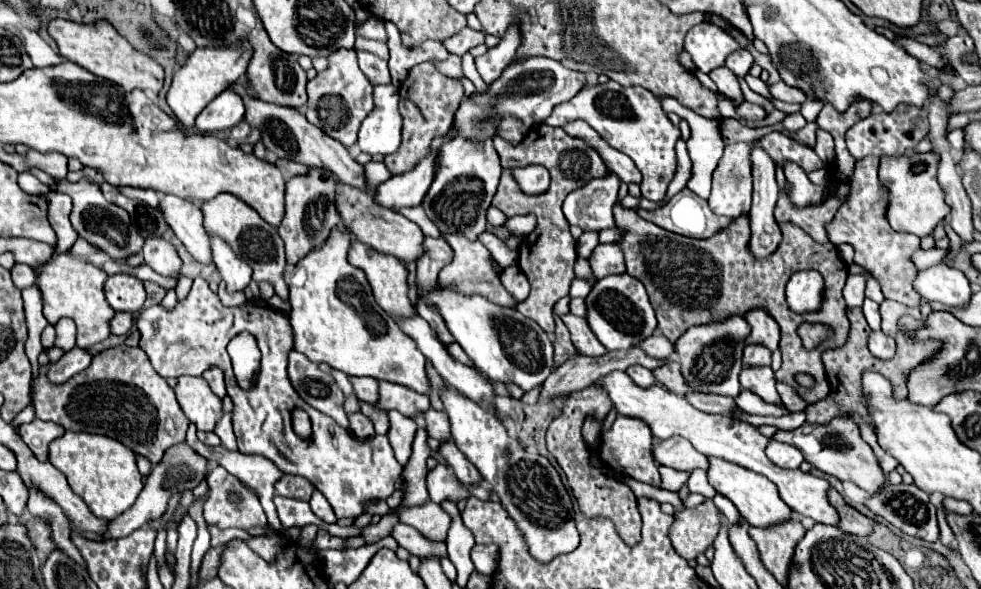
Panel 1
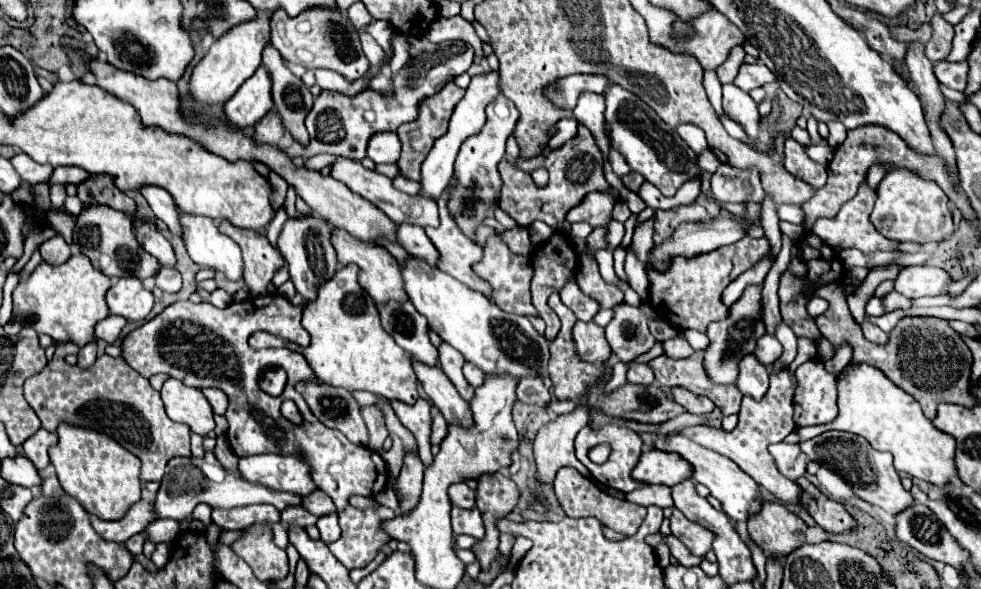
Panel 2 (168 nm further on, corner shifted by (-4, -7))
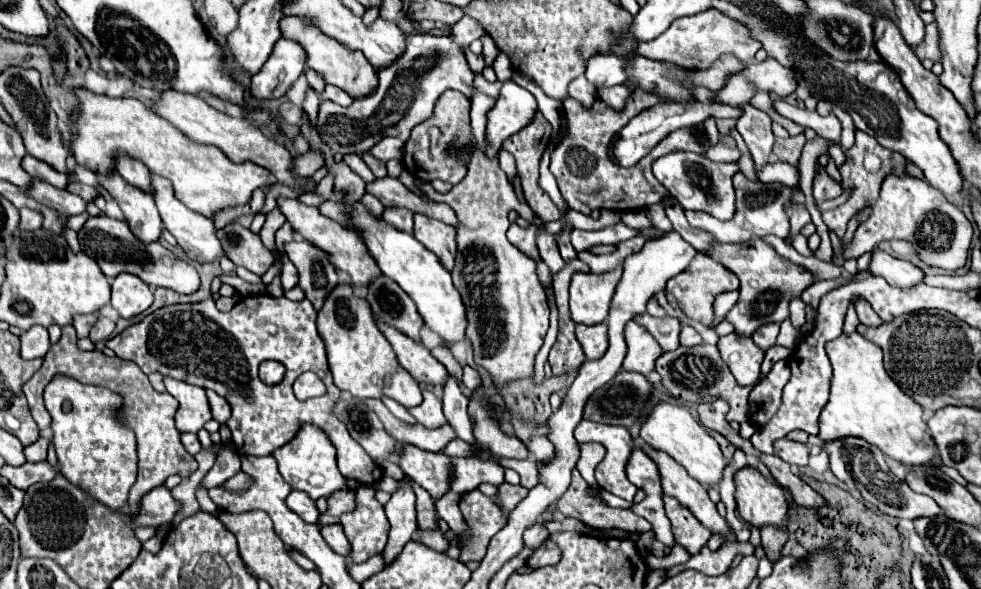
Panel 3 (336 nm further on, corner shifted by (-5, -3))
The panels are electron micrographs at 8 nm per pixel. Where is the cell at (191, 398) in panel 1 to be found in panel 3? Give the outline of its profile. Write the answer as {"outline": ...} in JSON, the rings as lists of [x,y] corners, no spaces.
{"outline":[[[165,378],[163,382],[167,392],[179,402],[179,410],[175,414],[177,430],[199,432],[205,426],[205,422],[211,420],[211,408],[209,408],[205,390],[175,378]]]}

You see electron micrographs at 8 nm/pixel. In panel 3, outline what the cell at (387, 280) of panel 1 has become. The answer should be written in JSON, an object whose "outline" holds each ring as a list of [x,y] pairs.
{"outline":[[[277,198],[277,208],[285,214],[287,222],[291,224],[293,232],[299,232],[303,236],[303,240],[311,242],[313,246],[319,246],[323,252],[329,254],[331,264],[337,270],[347,272],[355,284],[363,284],[369,286],[369,282],[377,276],[381,276],[381,270],[377,266],[377,262],[371,258],[371,254],[367,252],[363,240],[359,240],[359,236],[351,230],[347,230],[345,226],[341,226],[339,222],[323,216],[317,208],[313,206],[305,206],[299,200],[289,200],[289,198]]]}

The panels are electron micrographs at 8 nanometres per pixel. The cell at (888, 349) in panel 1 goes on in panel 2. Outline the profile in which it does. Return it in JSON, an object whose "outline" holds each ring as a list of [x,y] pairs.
{"outline":[[[862,322],[862,332],[864,332],[866,340],[870,340],[874,344],[886,344],[888,342],[888,334],[884,334],[878,326],[874,326],[870,322]]]}

